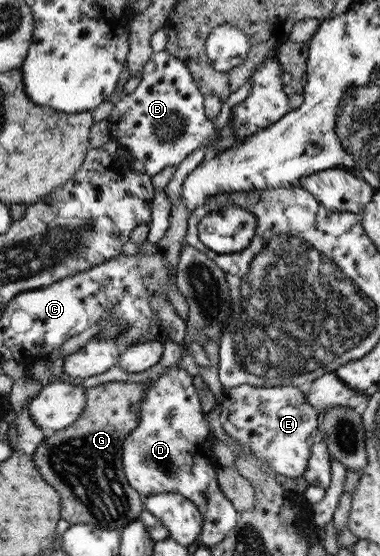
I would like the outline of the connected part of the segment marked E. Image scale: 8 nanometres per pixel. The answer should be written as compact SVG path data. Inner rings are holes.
M249 384L225 388L223 391L220 421L227 435L241 446L246 446L273 471L285 477L299 477L305 472L311 454L311 447L322 440L319 433L319 411L315 409L306 395L291 384L281 387L257 387Z

